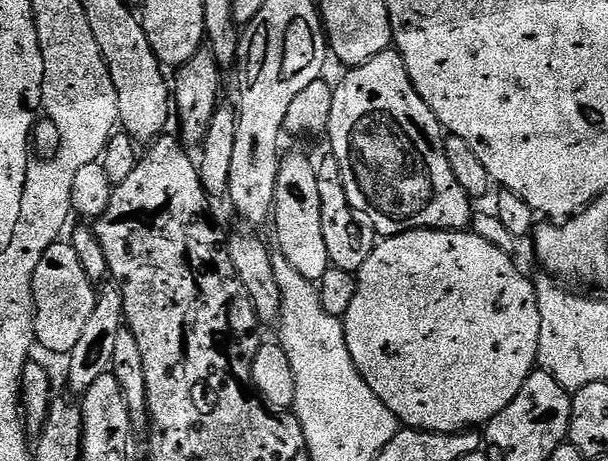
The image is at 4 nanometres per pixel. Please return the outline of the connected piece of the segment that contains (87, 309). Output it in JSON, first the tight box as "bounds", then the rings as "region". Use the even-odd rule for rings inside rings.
{"bounds":[33,241,96,355],"region":[[[56,241],[49,245],[49,249],[45,249],[45,257],[37,261],[37,273],[33,273],[35,342],[56,353],[70,355],[93,314],[96,296],[96,284],[85,277],[85,268],[70,242]]]}

